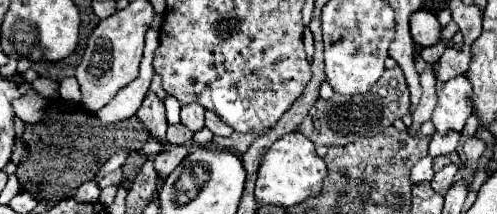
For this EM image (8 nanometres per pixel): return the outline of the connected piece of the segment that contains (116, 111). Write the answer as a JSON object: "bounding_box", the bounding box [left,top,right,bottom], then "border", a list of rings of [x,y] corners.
{"bounding_box":[96,28,160,125],"border":[[[149,28],[145,37],[144,57],[140,63],[140,75],[138,79],[134,79],[130,85],[126,85],[124,89],[120,89],[116,93],[116,97],[104,105],[104,109],[100,109],[96,113],[96,117],[104,123],[104,125],[112,125],[112,123],[120,123],[124,119],[130,119],[142,105],[148,87],[152,83],[154,71],[152,71],[152,53],[160,43],[160,33]]]}

